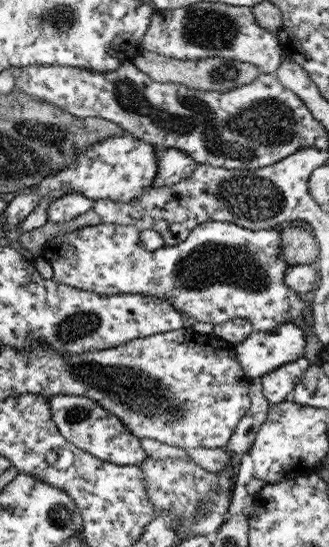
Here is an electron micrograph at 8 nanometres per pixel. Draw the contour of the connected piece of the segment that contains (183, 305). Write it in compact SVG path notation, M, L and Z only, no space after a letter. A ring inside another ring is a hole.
M204 222L201 225L197 225L190 235L178 245L167 246L164 245L158 248L157 251L145 250L145 247L140 242L140 230L133 225L112 225L101 223L95 226L87 226L82 229L77 229L72 232L67 232L60 236L55 236L50 240L47 240L44 257L54 269L54 281L63 283L67 286L79 290L88 290L101 295L114 295L114 294L147 294L162 298L163 300L170 300L172 307L179 313L185 316L190 316L199 322L208 322L209 324L221 324L227 322L232 318L246 318L253 327L255 332L269 332L275 330L280 324L285 322L304 322L306 320L305 304L299 294L293 292L287 283L284 283L284 274L288 269L288 265L285 263L279 254L281 251L281 235L280 231L276 229L265 230L247 230L243 227L237 226L230 222Z

